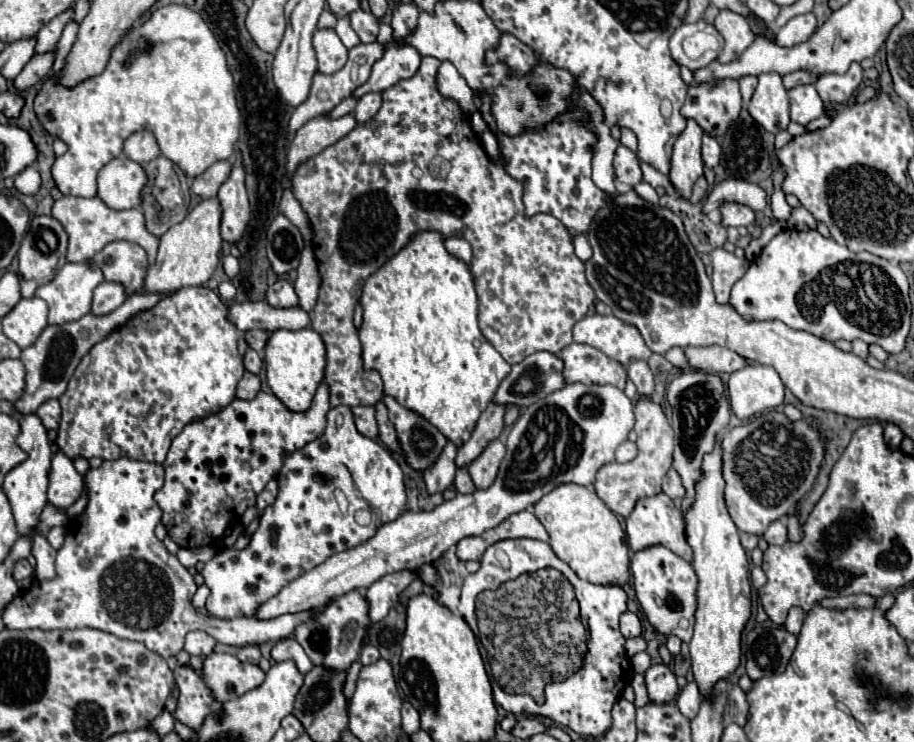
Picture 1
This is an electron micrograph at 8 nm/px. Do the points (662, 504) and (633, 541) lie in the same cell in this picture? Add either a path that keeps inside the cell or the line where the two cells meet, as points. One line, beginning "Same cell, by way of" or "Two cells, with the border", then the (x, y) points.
Same cell, by way of (659, 524)

